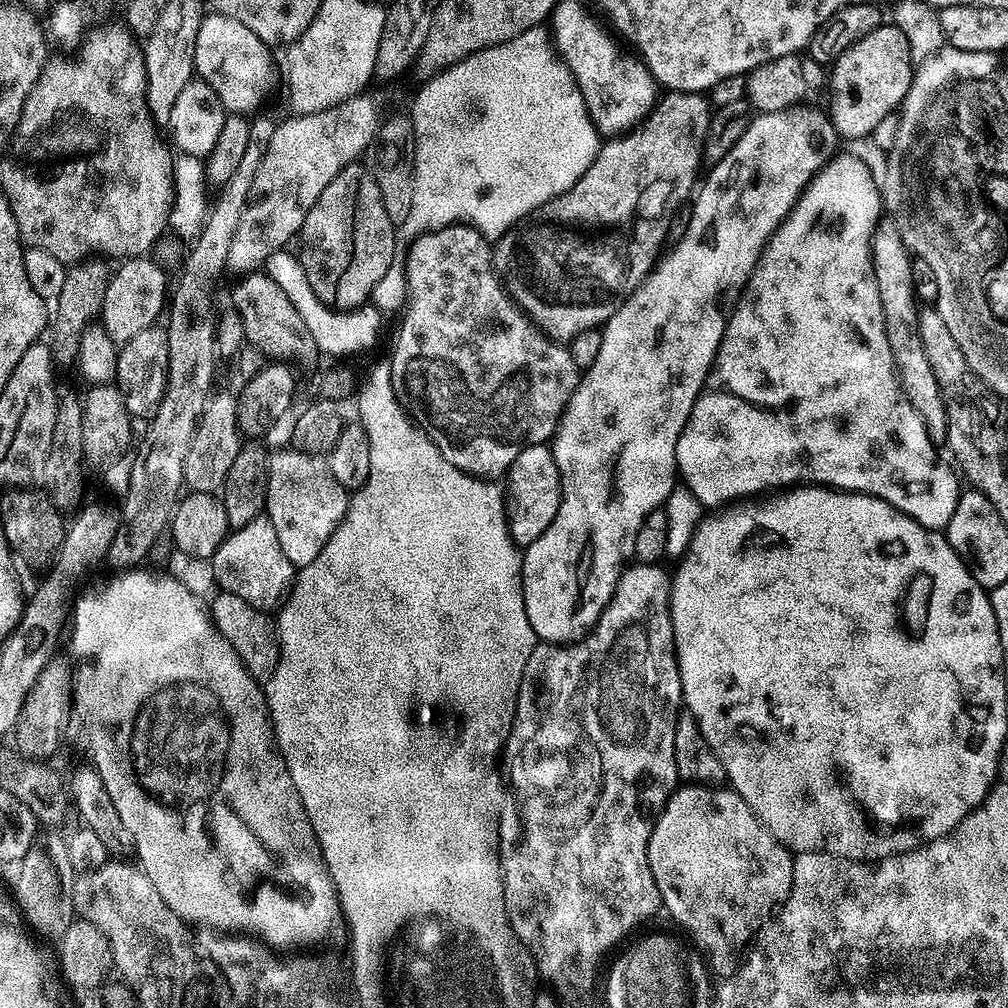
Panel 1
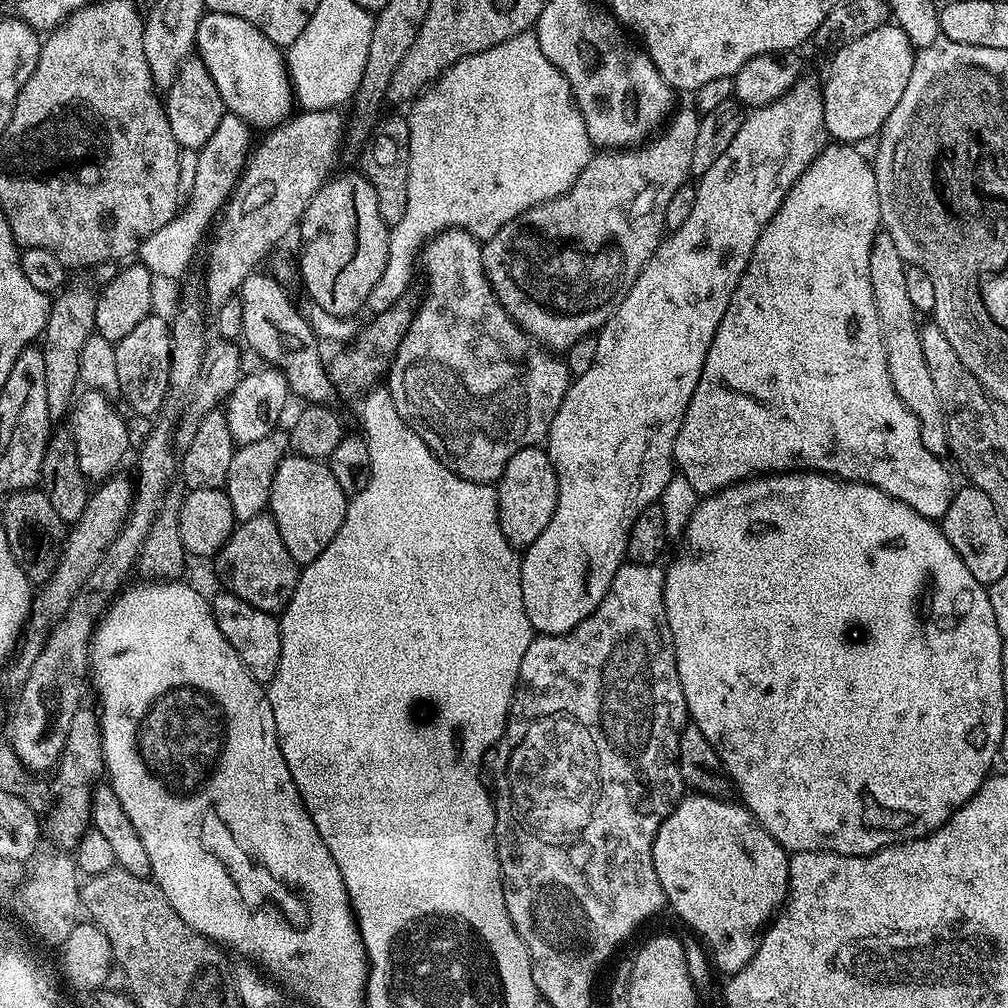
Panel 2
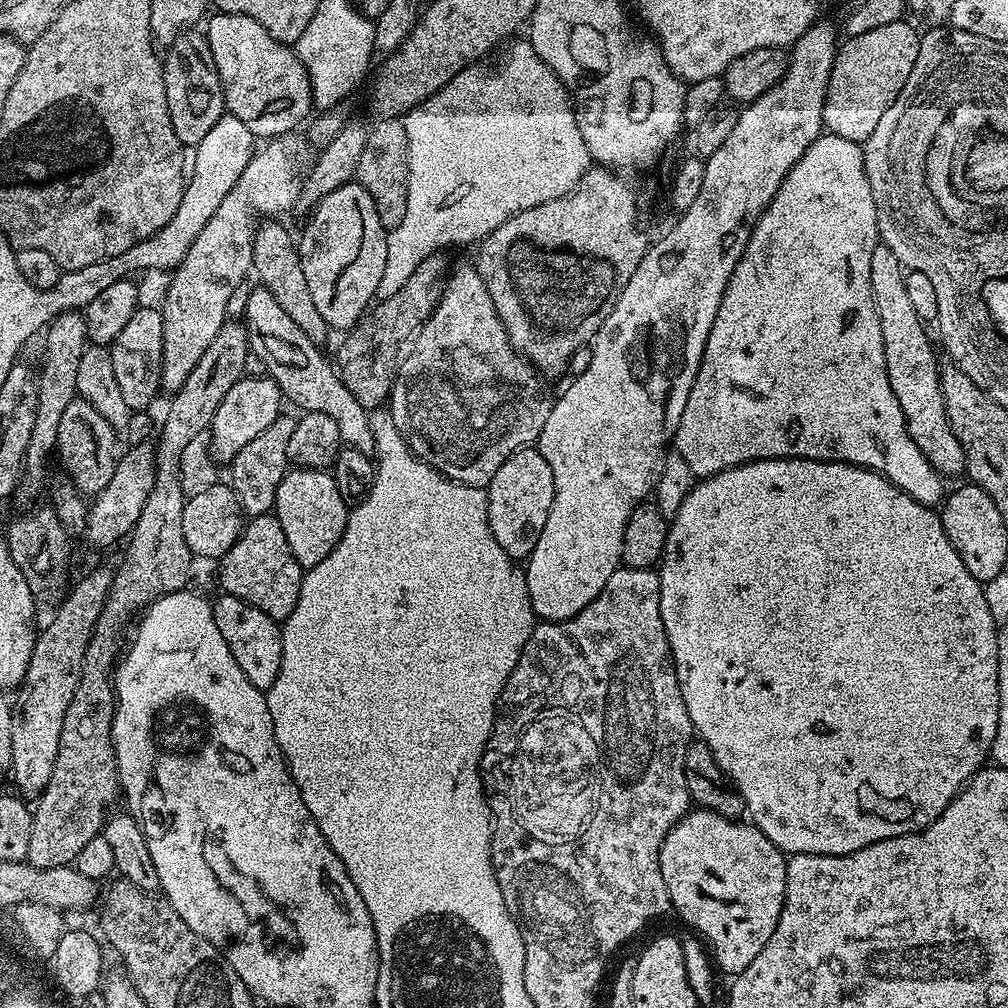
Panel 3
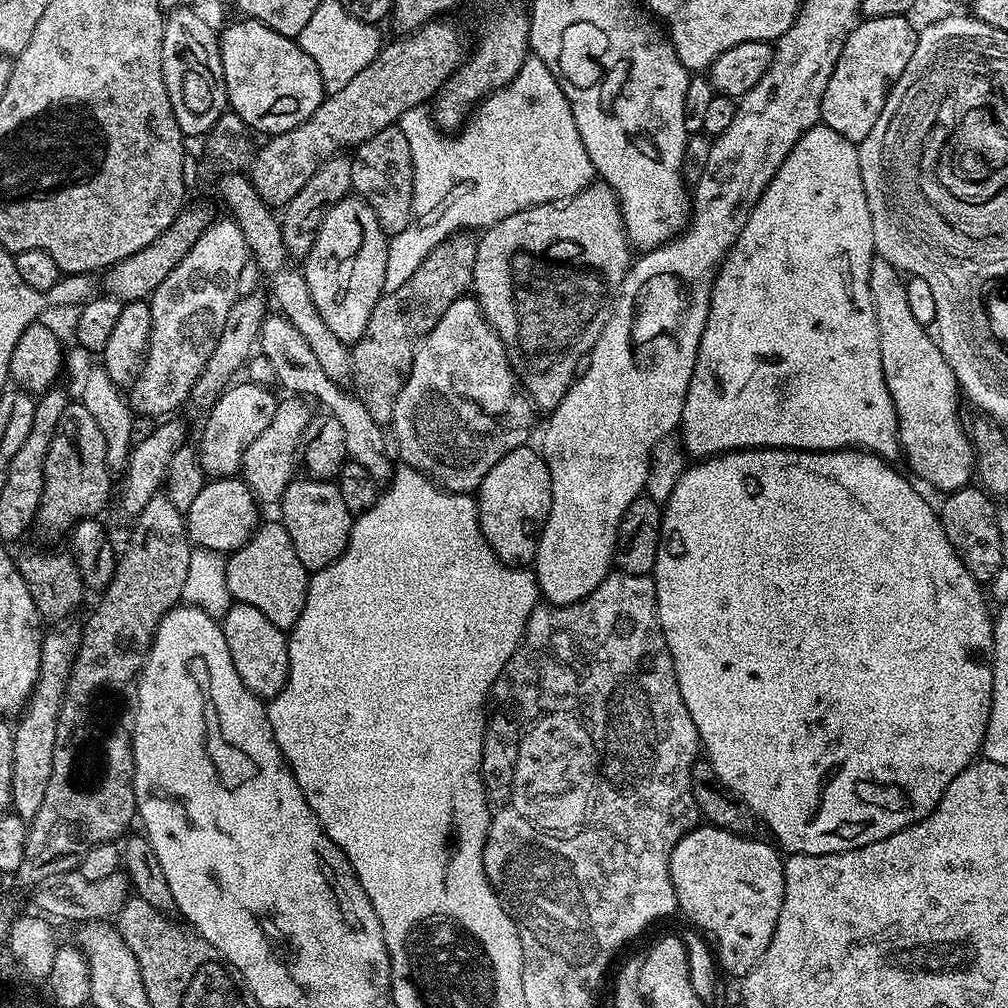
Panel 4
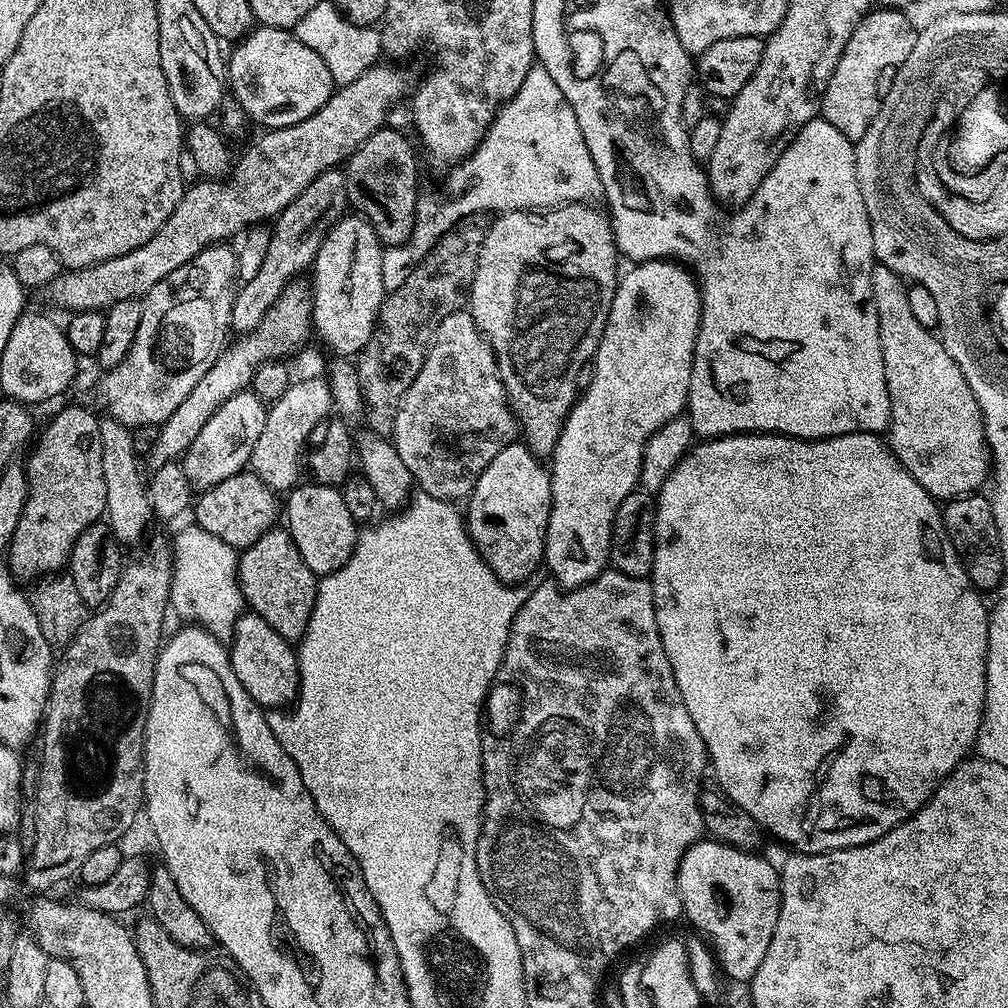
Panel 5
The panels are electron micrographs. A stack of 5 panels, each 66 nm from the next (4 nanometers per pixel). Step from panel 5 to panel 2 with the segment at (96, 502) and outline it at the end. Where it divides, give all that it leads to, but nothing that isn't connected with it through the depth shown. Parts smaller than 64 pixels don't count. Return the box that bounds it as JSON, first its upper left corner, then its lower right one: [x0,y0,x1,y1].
[70,390,130,482]

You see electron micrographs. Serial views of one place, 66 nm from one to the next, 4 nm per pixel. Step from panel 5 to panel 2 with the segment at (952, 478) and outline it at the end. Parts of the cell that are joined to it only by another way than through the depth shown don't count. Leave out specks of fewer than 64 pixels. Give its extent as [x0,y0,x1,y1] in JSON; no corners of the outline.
[870,230,949,457]

